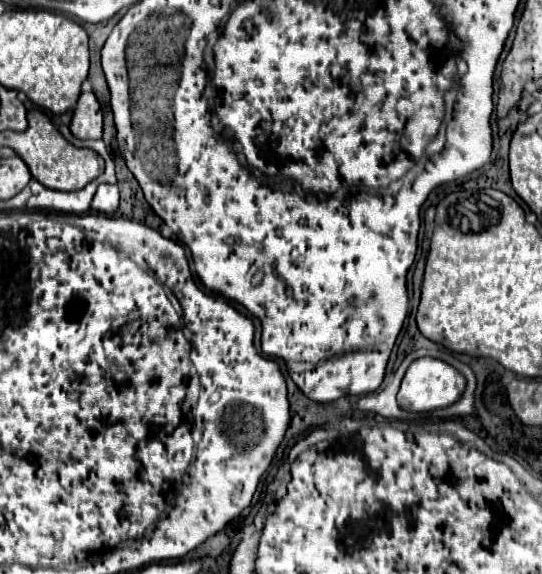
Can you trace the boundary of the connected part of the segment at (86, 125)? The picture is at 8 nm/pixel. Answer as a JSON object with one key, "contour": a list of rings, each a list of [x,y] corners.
{"contour":[[[93,91],[81,93],[69,129],[77,139],[101,139],[103,115]]]}

